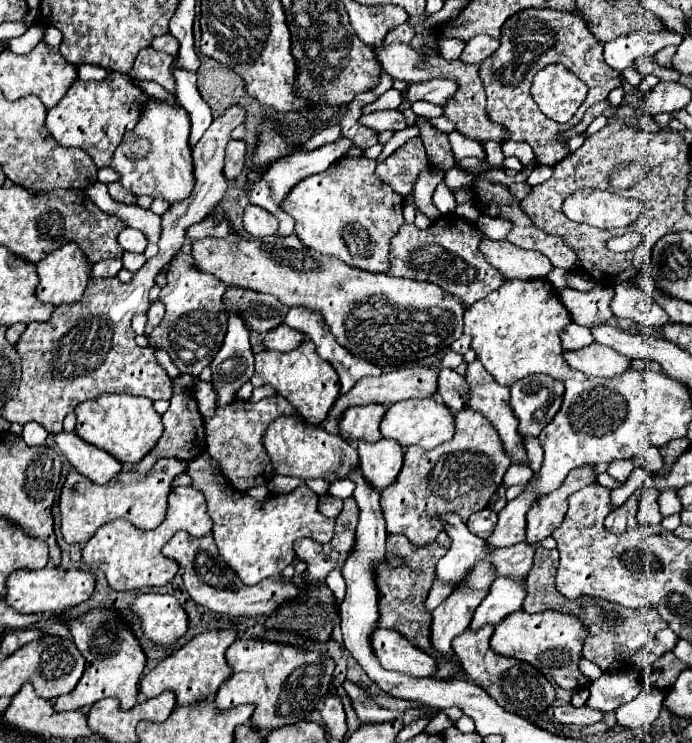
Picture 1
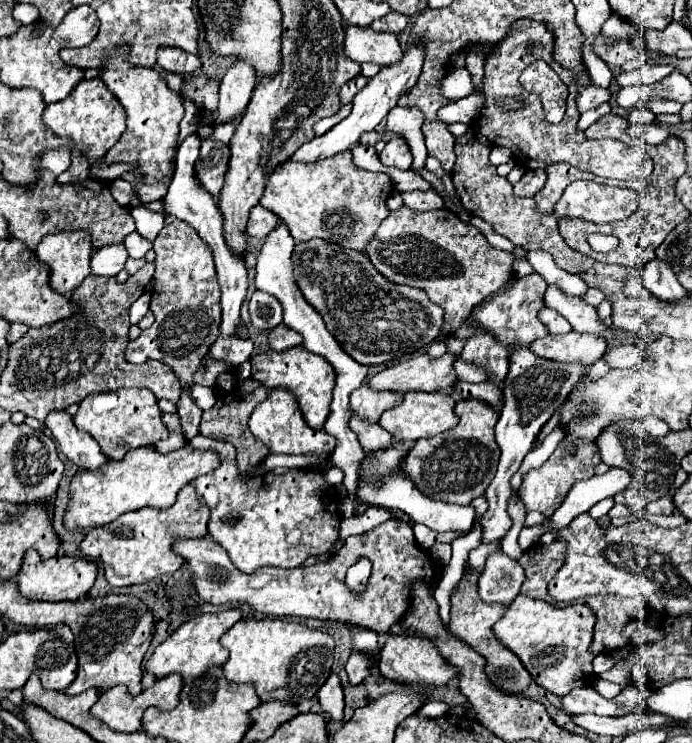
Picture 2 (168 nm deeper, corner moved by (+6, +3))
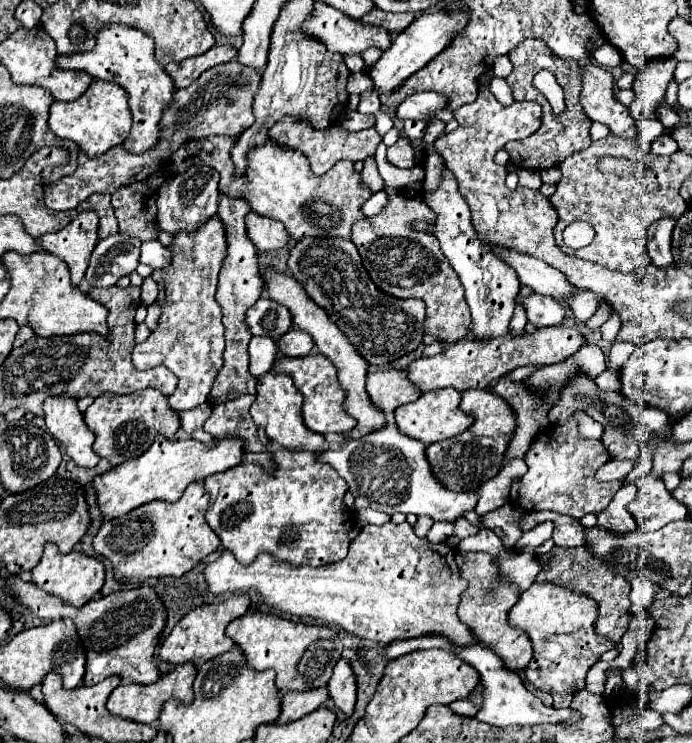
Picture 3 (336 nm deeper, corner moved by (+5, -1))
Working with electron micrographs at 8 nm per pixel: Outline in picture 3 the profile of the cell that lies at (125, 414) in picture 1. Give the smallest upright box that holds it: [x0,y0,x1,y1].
[85,388,179,466]

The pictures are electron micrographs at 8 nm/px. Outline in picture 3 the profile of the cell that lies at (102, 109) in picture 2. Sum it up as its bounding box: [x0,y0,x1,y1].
[49,80,131,158]

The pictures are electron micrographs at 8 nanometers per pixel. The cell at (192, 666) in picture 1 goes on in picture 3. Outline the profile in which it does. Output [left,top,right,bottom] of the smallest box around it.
[159,596,249,666]

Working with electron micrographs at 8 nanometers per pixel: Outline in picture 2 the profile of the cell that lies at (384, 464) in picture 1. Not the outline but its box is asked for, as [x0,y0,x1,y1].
[350,414,392,452]

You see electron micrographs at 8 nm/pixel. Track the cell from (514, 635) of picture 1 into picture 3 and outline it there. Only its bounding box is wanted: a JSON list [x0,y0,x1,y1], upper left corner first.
[509,584,613,694]

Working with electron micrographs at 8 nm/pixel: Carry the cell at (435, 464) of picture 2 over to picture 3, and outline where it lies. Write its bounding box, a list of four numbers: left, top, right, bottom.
[427,390,515,492]

